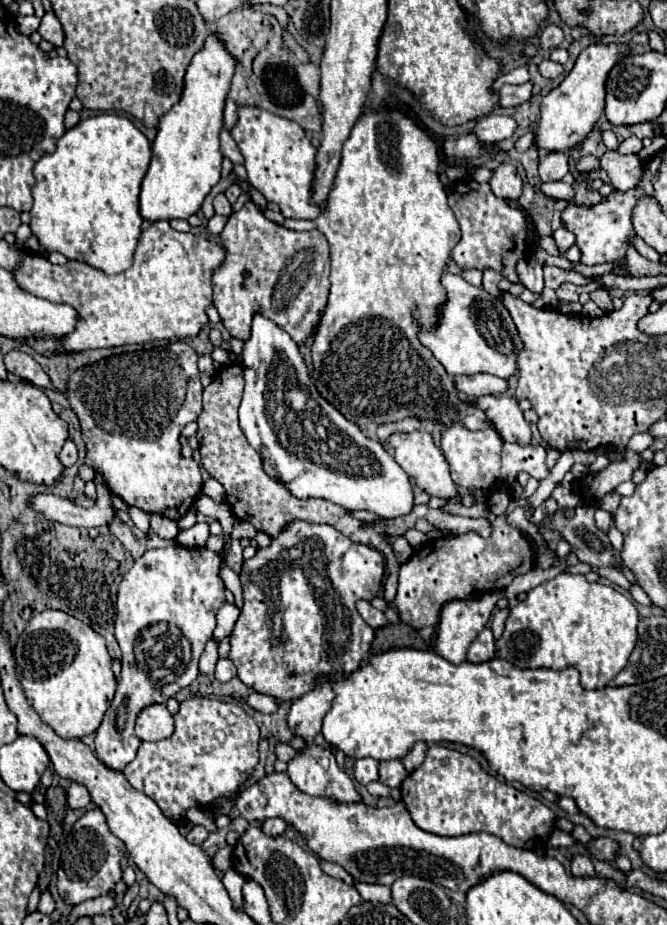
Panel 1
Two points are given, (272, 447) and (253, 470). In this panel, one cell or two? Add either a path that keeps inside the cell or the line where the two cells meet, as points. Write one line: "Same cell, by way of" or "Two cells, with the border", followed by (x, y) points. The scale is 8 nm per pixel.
Two cells, with the border (241, 403), (238, 406), (240, 428), (246, 435), (249, 445), (261, 456), (265, 473), (269, 477), (283, 483), (291, 492), (291, 495), (301, 499)

